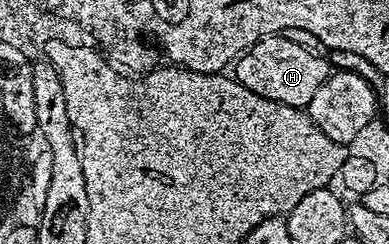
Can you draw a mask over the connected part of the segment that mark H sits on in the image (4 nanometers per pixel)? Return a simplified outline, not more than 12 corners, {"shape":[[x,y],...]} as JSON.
{"shape":[[284,33],[234,64],[250,93],[301,109],[330,68]]}

